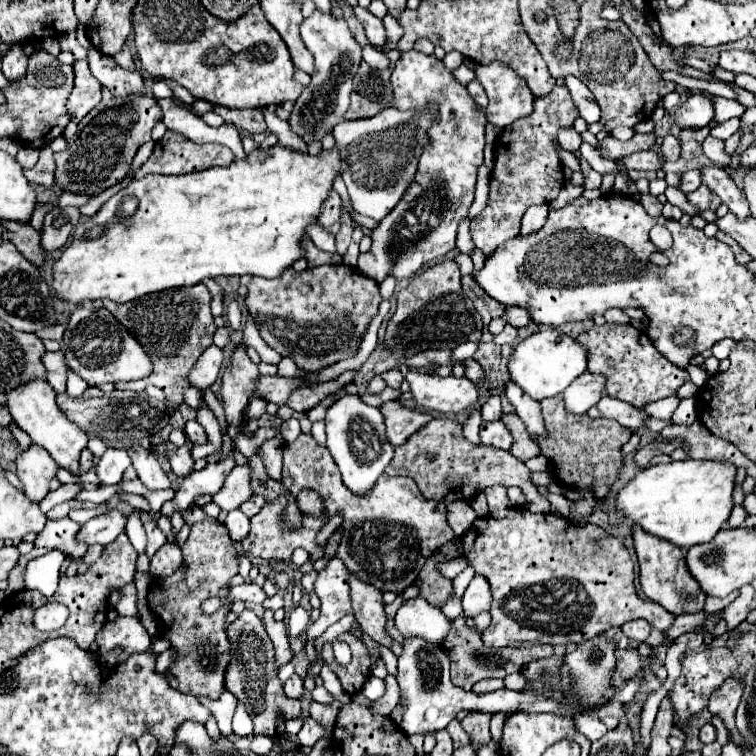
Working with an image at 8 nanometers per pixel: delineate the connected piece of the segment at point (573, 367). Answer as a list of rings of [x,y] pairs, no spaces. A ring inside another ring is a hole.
[[[541,330],[517,344],[507,368],[509,380],[513,384],[517,384],[533,400],[543,400],[561,394],[577,376],[581,376],[587,370],[587,352],[585,348],[577,346],[571,336],[563,332]]]

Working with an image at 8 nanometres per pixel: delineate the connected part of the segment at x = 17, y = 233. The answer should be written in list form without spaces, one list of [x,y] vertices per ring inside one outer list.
[[[9,220],[5,224],[7,238],[17,246],[17,250],[33,264],[43,266],[45,252],[39,248],[39,232],[31,224],[19,224]]]

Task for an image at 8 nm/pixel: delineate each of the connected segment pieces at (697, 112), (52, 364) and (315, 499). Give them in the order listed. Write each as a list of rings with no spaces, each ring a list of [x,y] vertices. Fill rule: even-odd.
[[[705,94],[689,96],[677,110],[675,110],[675,124],[679,128],[705,128],[713,120],[713,106],[711,98]]]
[[[45,352],[43,364],[47,368],[47,382],[57,394],[63,394],[67,382],[67,364],[63,360],[63,352]]]
[[[303,488],[303,490],[299,492],[299,496],[297,496],[297,506],[299,506],[299,510],[301,510],[303,516],[315,516],[315,518],[327,516],[323,498],[317,496],[317,492],[311,490],[311,488]]]

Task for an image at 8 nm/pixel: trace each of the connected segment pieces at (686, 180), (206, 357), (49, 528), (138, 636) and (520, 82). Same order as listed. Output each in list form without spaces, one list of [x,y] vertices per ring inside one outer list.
[[[689,170],[689,172],[685,172],[685,174],[681,176],[679,190],[681,190],[683,194],[689,194],[689,192],[693,192],[695,188],[701,186],[701,180],[699,180],[699,174],[697,174],[697,172],[699,172],[699,170]]]
[[[215,344],[209,346],[203,352],[203,356],[199,358],[199,362],[195,364],[193,374],[189,374],[191,384],[195,384],[195,388],[199,388],[199,390],[205,390],[207,386],[211,386],[221,372],[223,360],[225,360],[225,352],[221,348],[217,348]]]
[[[61,518],[61,520],[49,520],[43,528],[43,532],[37,534],[35,546],[37,548],[49,548],[49,550],[61,550],[71,556],[83,556],[87,552],[85,544],[75,542],[75,534],[81,526],[73,522],[71,518]]]
[[[119,616],[113,622],[105,622],[95,640],[97,652],[107,652],[115,646],[123,648],[123,654],[119,656],[119,662],[123,662],[129,654],[147,650],[151,646],[151,636],[139,618]]]
[[[501,62],[479,64],[475,68],[479,82],[485,82],[485,92],[489,98],[487,118],[499,128],[507,128],[517,118],[527,116],[533,110],[533,94],[523,78],[519,78],[511,68]]]

